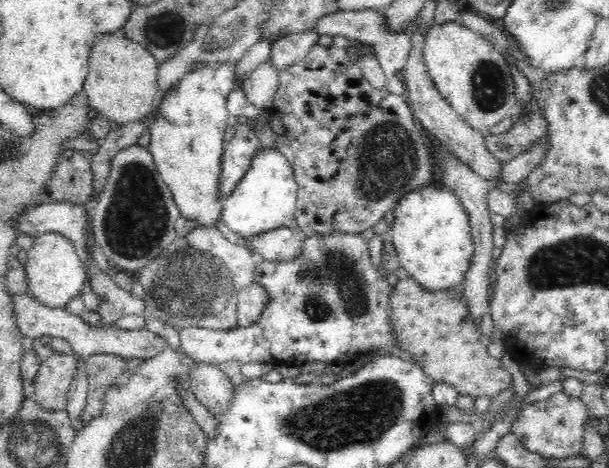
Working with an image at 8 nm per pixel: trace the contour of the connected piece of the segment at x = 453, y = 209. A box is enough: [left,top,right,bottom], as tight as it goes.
[389,184,476,294]

